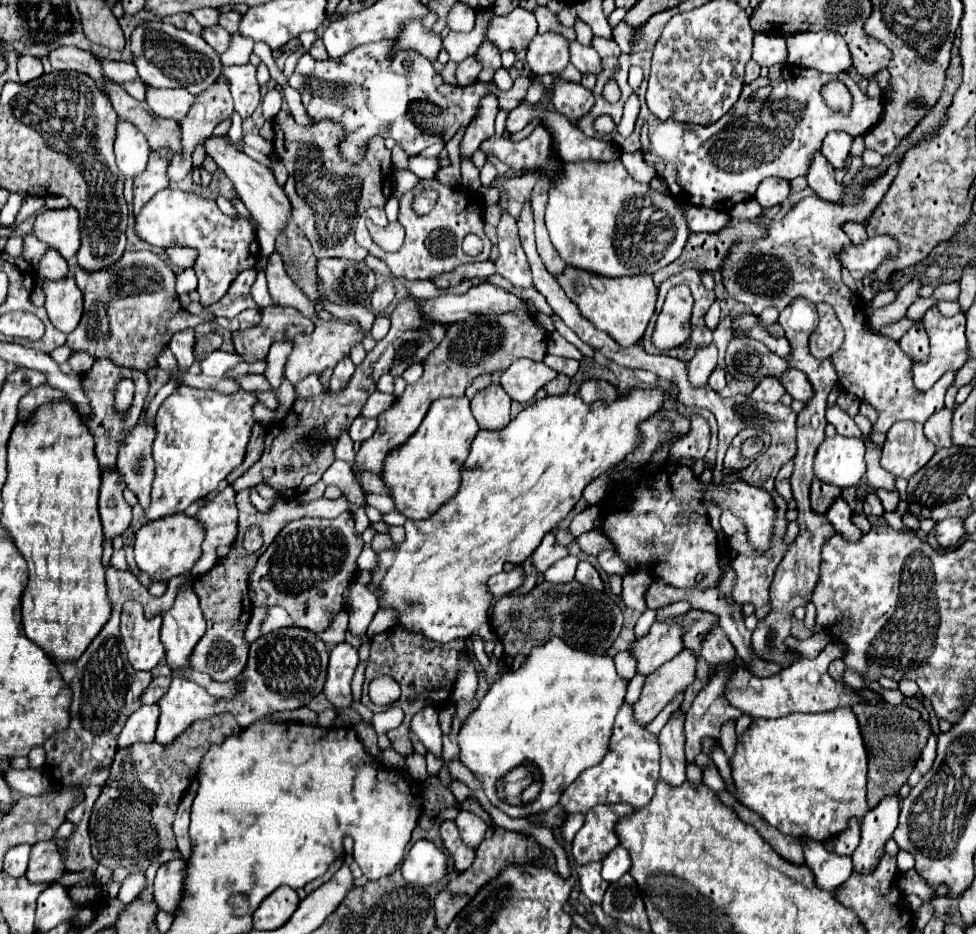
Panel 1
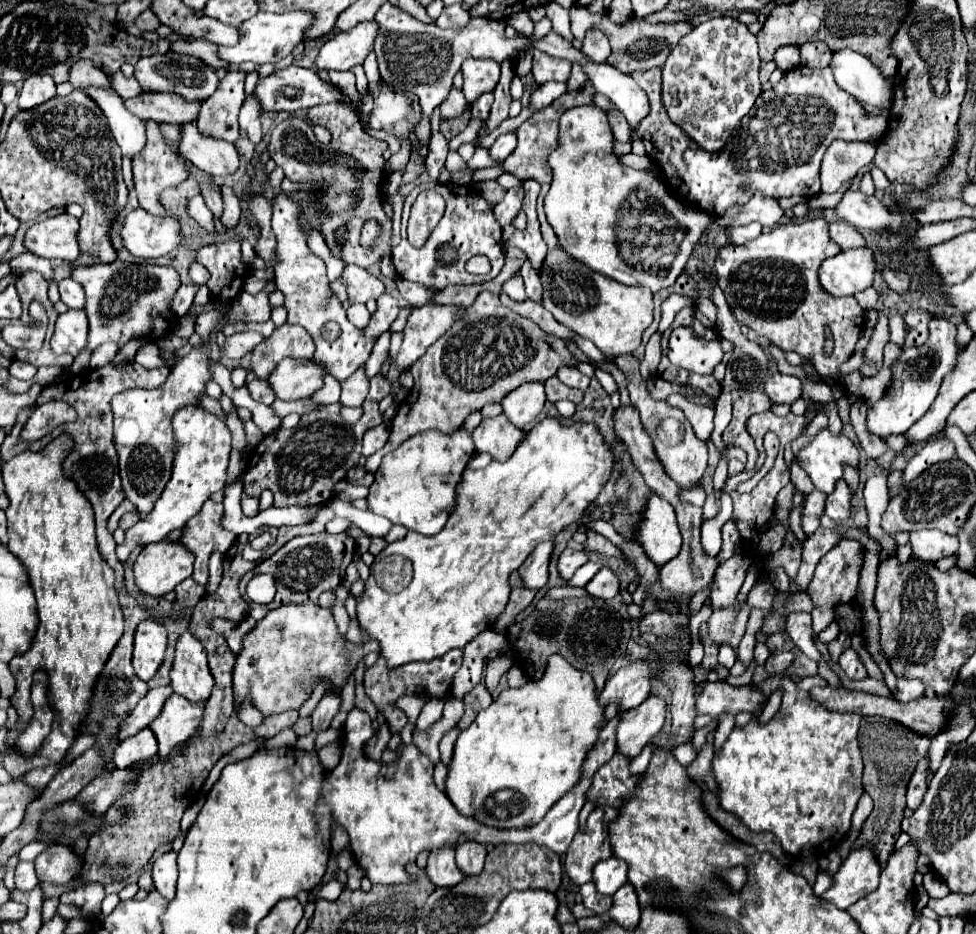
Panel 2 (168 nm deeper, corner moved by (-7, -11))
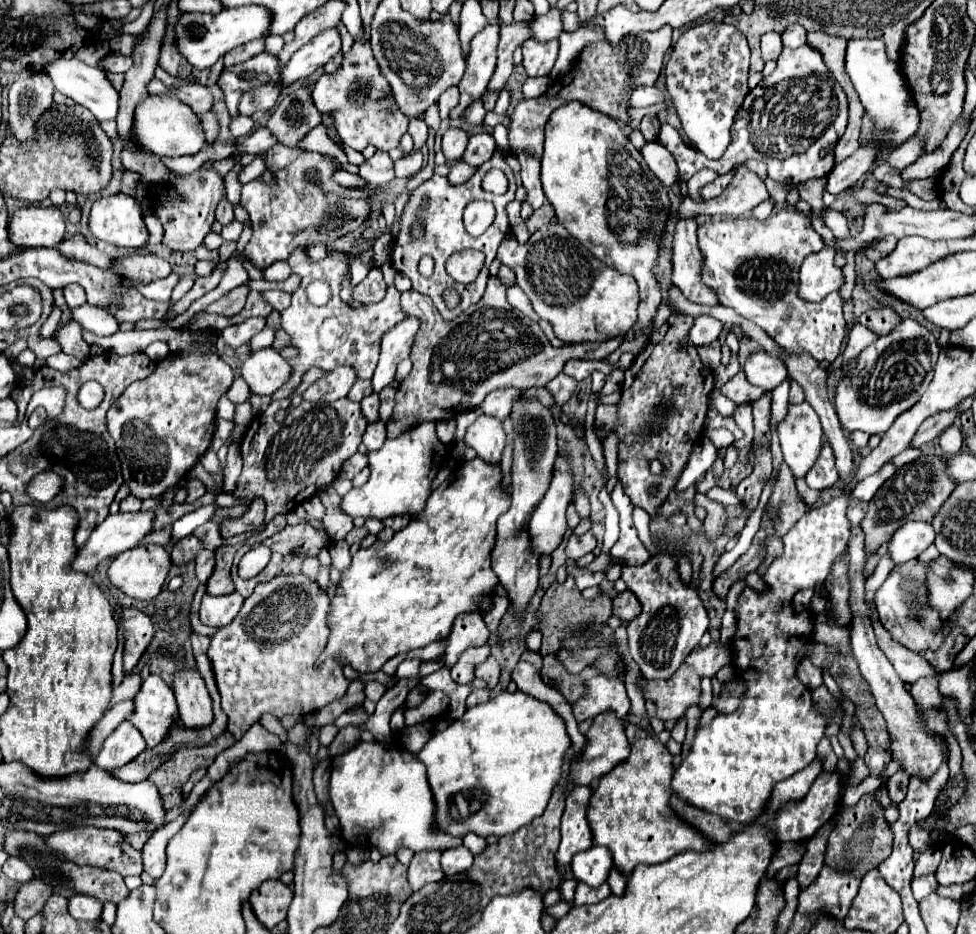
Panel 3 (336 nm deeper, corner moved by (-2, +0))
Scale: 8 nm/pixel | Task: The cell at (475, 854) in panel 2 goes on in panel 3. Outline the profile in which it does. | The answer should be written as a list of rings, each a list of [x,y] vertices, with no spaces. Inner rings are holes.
[[[458,846],[458,848],[450,848],[450,850],[444,850],[442,852],[442,872],[446,876],[450,874],[460,874],[460,872],[466,872],[470,866],[472,866],[472,860],[474,856],[470,854],[470,850],[466,846]]]

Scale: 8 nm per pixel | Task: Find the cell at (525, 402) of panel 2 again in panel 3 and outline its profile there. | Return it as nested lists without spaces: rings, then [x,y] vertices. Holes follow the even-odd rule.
[[[502,388],[502,390],[494,390],[490,392],[484,402],[480,404],[480,410],[486,414],[486,416],[494,416],[498,420],[506,420],[510,410],[512,410],[512,400],[514,400],[514,394],[518,394],[518,390],[514,388]]]

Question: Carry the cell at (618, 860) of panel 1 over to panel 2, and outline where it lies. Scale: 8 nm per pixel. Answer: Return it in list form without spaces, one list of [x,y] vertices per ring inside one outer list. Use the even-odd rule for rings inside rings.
[[[617,857],[601,861],[593,869],[593,883],[597,885],[599,893],[613,895],[627,883],[627,863]]]

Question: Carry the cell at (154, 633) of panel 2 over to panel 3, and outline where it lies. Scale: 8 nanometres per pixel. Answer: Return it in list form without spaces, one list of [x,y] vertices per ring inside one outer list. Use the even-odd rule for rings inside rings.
[[[122,610],[120,612],[122,618],[122,628],[124,628],[124,672],[130,672],[140,656],[144,654],[146,646],[150,644],[152,636],[154,636],[154,624],[152,618],[146,616],[140,610]]]

